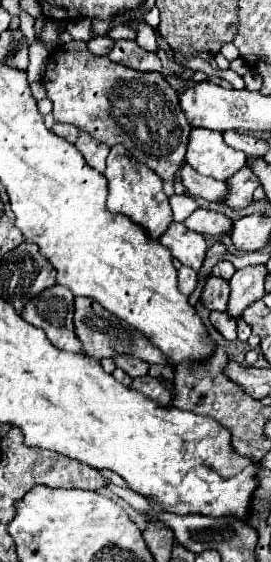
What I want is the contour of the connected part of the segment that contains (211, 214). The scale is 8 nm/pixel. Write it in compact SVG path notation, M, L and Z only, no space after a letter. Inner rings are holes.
M196 208L186 220L184 226L200 232L200 234L212 234L212 236L220 236L220 234L228 234L232 230L232 220L220 212L214 210L206 210L206 208Z

